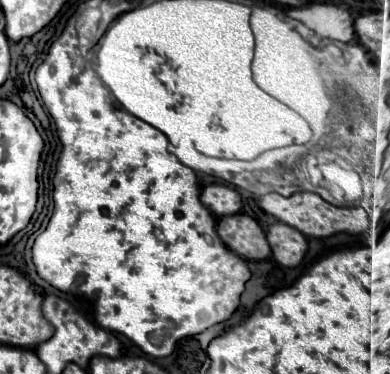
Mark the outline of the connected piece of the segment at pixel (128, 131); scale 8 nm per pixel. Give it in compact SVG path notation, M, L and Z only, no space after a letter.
M72 17L68 21L64 33L50 47L46 61L36 69L36 83L38 83L40 97L46 105L48 113L52 115L52 119L56 123L58 137L62 141L62 151L58 157L56 175L54 175L54 213L50 217L46 231L42 231L32 245L32 259L36 265L36 273L44 281L48 281L54 289L64 291L64 293L72 293L74 297L80 297L80 299L86 299L88 303L92 303L92 315L100 327L126 335L146 355L152 355L152 357L168 357L180 339L198 335L198 333L206 331L208 327L230 319L232 313L238 309L240 295L244 291L246 281L250 279L250 269L248 269L246 261L242 257L236 257L236 253L232 253L220 241L220 237L216 233L214 215L208 209L204 209L204 205L200 205L200 187L196 181L196 173L190 167L182 165L172 153L168 153L166 135L160 133L158 129L154 129L152 125L144 123L142 119L130 115L126 109L122 109L120 103L110 93L110 89L100 81L100 77L96 75L96 71L90 65L88 47L82 47L78 41L76 17Z

